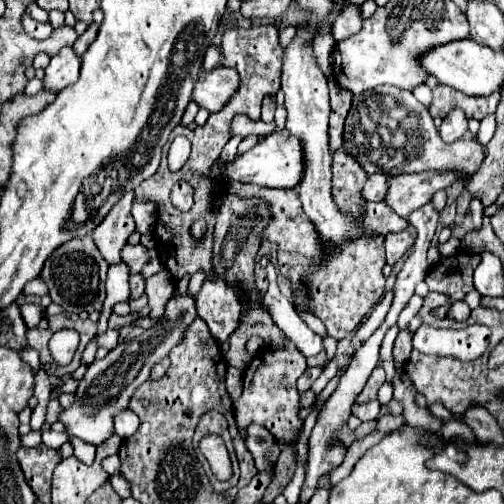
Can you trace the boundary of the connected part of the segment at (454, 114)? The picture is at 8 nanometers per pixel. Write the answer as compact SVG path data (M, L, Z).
M456 108L444 118L444 122L440 126L440 136L446 144L452 144L460 136L464 136L466 130L468 130L468 120L466 120L464 112L460 112L460 108Z

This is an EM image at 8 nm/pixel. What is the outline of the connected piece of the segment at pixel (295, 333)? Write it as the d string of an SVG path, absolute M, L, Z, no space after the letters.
M266 266L265 270L270 283L268 292L264 294L264 300L272 300L272 318L274 318L274 322L280 326L280 330L286 334L286 338L292 340L296 344L296 348L300 348L300 352L304 356L318 354L324 348L322 338L318 334L314 334L302 322L302 318L296 314L294 306L280 294L276 283L277 268Z

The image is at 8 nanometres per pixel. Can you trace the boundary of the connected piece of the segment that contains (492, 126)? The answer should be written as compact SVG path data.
M490 114L490 116L486 116L486 118L482 120L480 130L478 130L478 134L476 134L476 140L480 140L480 144L486 146L486 144L492 140L494 130L496 130L496 122L494 122L494 116Z

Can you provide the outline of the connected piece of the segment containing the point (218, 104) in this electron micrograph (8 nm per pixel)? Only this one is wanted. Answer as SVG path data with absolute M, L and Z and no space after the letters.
M218 66L212 72L200 74L192 100L210 112L218 112L236 94L236 88L240 88L240 74L234 68Z

